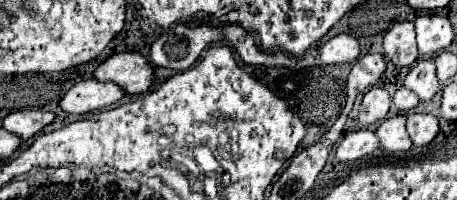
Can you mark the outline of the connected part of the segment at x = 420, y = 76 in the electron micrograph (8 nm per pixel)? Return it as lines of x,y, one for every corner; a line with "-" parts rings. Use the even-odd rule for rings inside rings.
419,60
405,76
403,86
413,90
421,100
431,100
439,90
433,60

